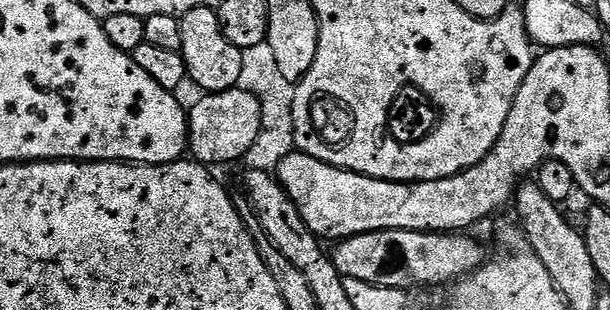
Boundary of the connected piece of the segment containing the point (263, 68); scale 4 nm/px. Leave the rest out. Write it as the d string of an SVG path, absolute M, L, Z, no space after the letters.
M264 41L253 48L242 51L240 79L237 89L252 92L261 104L260 133L256 136L256 143L246 153L251 163L259 165L261 169L277 169L283 159L290 156L296 146L295 120L292 108L295 104L295 83L285 79L277 65L273 49Z

